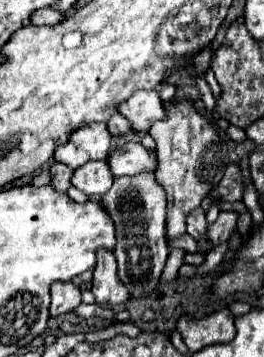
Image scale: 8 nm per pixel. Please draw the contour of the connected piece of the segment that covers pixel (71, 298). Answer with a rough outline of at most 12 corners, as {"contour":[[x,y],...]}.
{"contour":[[74,282],[50,286],[50,316],[72,312],[80,306]]}

